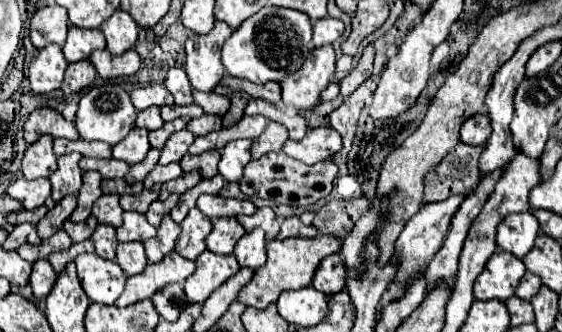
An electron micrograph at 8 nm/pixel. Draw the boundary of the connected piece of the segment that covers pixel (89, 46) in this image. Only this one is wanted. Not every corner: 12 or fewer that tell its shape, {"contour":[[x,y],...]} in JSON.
{"contour":[[69,26],[63,54],[67,62],[105,48],[101,30]]}

